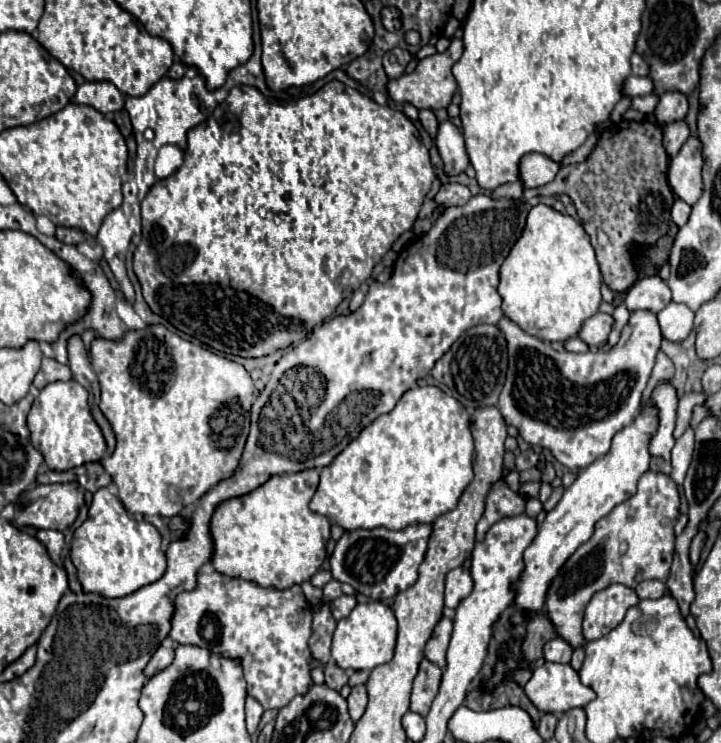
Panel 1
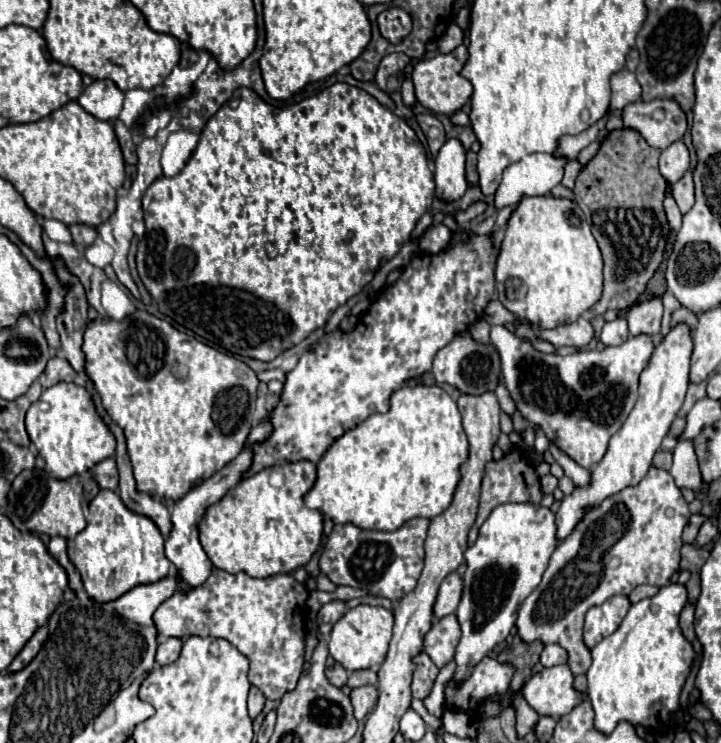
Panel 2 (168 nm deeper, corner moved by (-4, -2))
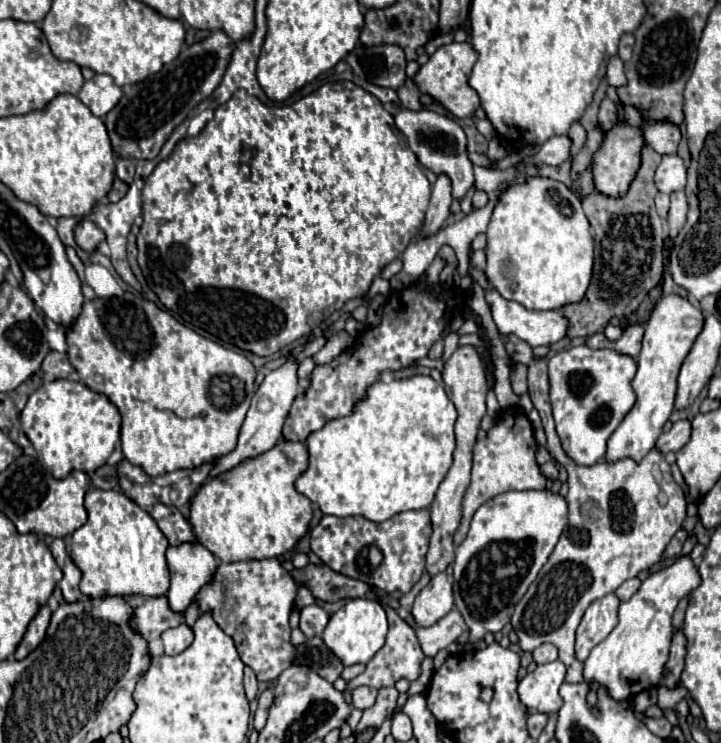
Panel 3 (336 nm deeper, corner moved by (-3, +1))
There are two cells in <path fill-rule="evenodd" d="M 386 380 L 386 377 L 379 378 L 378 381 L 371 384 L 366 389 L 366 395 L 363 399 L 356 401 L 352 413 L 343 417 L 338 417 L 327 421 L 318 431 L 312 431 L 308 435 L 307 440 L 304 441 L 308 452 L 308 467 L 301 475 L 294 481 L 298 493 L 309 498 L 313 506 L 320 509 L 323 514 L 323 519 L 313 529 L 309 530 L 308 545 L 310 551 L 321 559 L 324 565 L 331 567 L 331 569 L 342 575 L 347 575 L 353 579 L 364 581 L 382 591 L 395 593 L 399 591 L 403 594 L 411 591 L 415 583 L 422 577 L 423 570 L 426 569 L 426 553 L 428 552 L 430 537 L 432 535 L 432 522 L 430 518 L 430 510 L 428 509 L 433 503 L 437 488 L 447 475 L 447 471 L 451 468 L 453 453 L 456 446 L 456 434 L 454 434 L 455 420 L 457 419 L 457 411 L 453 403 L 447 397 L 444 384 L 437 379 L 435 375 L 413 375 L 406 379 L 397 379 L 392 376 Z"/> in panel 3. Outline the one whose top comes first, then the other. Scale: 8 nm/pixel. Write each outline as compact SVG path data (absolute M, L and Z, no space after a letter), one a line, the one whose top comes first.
M413 375L406 379L397 379L392 376L386 380L386 377L379 378L378 381L371 384L366 389L366 395L363 399L356 401L352 413L343 417L338 417L327 421L318 431L312 431L308 435L307 440L304 441L308 452L308 467L301 475L294 481L298 493L309 498L313 506L320 509L325 515L336 515L336 517L361 516L369 521L377 523L391 519L397 513L404 511L412 511L417 509L427 509L433 503L437 488L447 475L447 471L451 468L453 453L456 446L456 434L454 434L455 420L457 419L457 411L453 403L447 397L444 384L437 379L435 375Z
M428 508L397 513L379 523L361 516L323 514L319 524L309 530L308 545L310 551L335 572L364 581L388 594L395 591L406 594L418 583L426 569L431 535L432 522Z

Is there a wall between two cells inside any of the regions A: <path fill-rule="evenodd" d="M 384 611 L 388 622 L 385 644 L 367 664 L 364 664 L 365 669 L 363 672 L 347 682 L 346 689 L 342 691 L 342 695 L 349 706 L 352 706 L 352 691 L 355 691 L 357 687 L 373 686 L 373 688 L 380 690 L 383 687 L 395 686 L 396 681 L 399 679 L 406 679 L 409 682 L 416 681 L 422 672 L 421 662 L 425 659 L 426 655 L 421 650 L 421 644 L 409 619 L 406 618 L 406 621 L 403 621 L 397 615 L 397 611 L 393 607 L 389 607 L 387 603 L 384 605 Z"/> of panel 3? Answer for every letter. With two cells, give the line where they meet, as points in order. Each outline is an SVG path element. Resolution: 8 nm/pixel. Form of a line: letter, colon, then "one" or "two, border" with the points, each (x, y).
A: one

